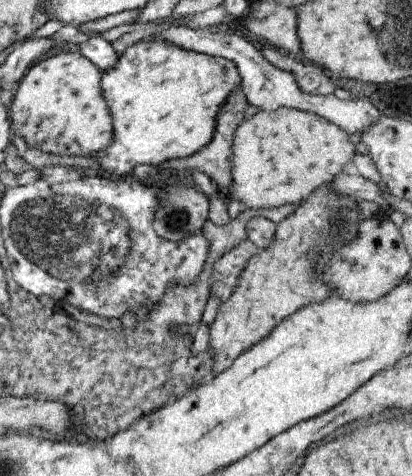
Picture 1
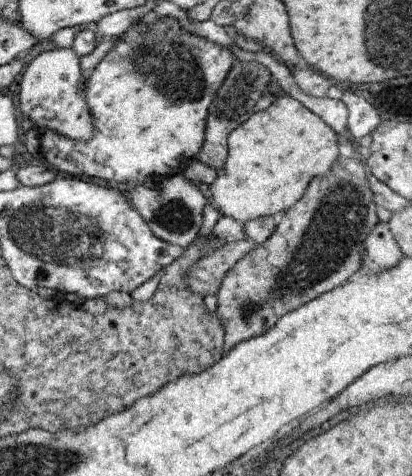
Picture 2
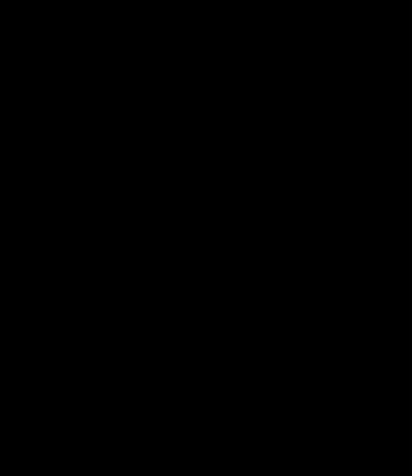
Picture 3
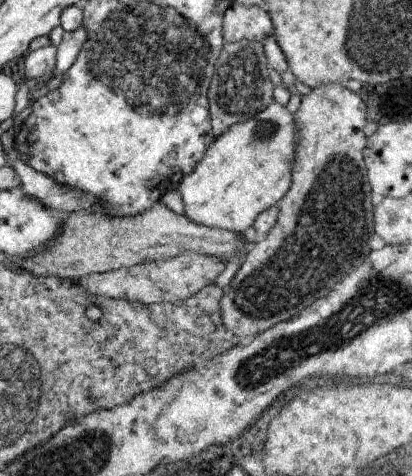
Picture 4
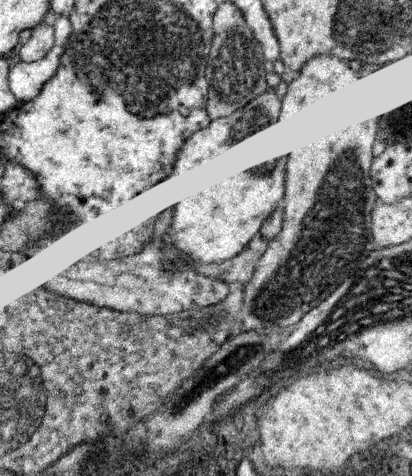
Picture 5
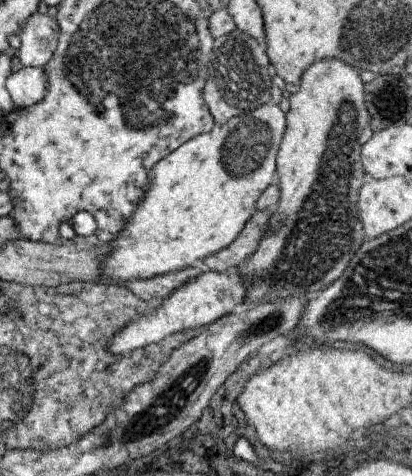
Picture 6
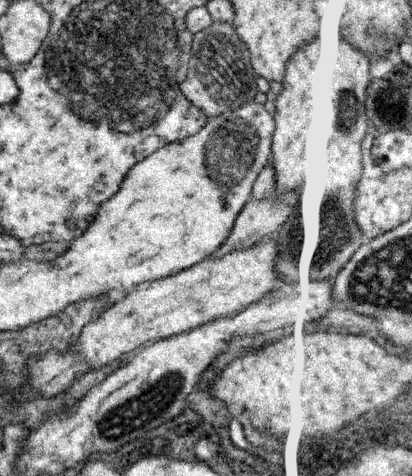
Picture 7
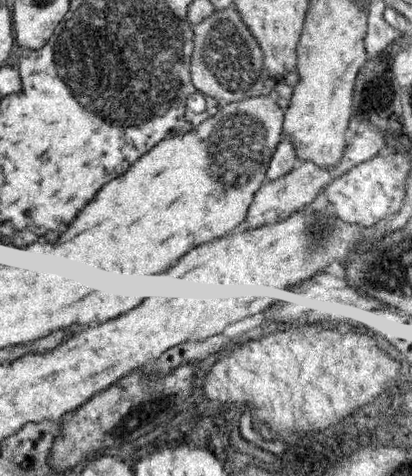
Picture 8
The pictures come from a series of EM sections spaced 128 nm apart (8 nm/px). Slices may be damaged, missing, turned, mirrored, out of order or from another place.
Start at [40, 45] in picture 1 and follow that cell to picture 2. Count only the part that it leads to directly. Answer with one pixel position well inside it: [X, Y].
[0, 78]

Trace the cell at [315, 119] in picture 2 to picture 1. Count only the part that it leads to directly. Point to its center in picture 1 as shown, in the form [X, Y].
[280, 157]

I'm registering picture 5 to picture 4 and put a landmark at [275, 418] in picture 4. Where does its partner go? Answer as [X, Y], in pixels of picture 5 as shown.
[278, 425]

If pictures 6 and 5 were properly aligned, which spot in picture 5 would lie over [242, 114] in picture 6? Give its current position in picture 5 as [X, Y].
[238, 105]

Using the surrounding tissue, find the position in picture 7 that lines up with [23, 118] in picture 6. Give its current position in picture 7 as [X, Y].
[10, 116]

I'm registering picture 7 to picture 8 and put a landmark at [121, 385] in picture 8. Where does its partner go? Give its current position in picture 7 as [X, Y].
[111, 377]

